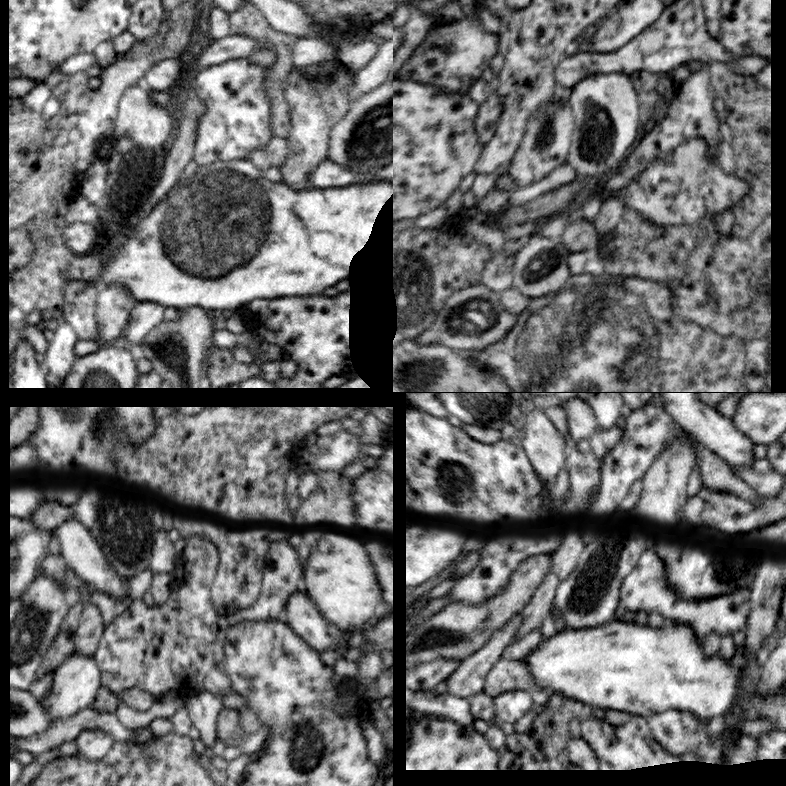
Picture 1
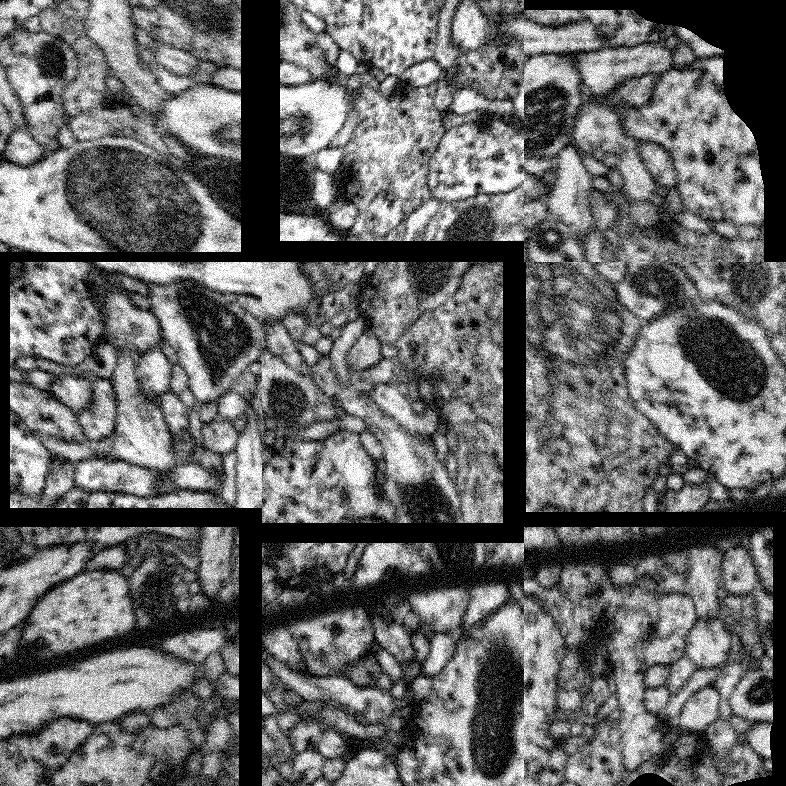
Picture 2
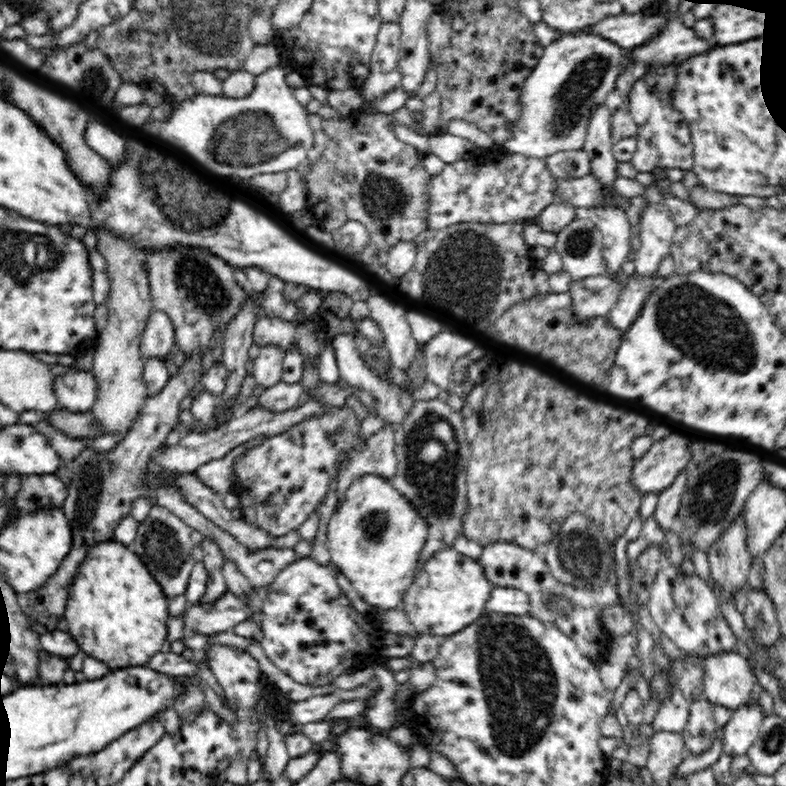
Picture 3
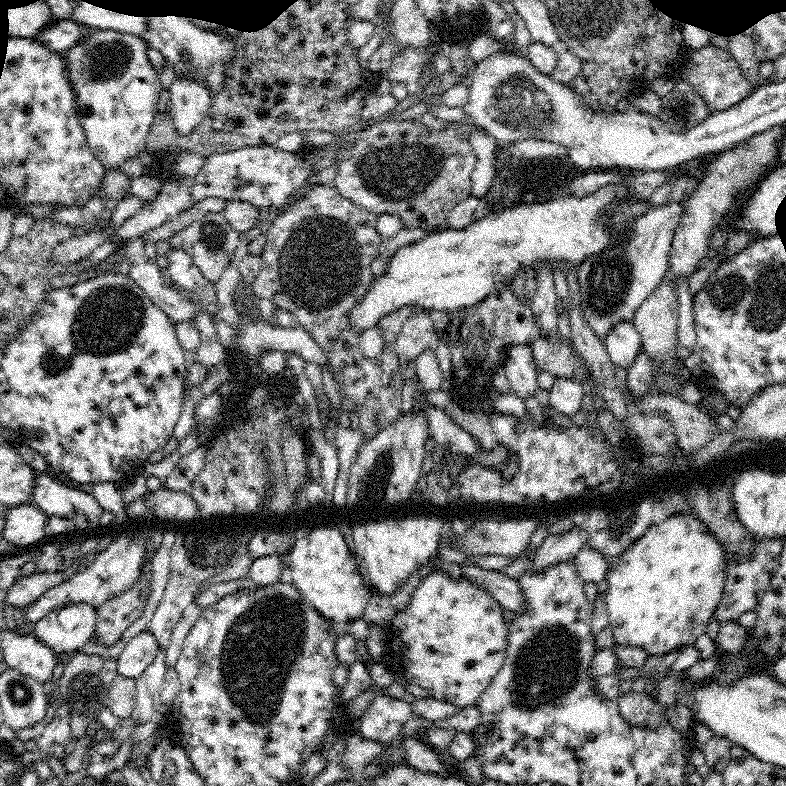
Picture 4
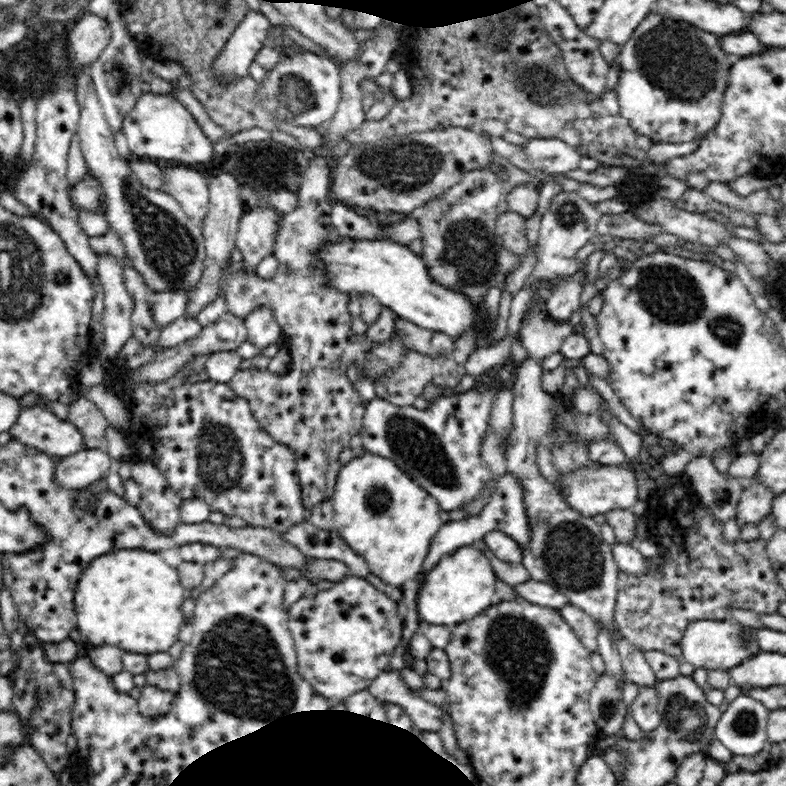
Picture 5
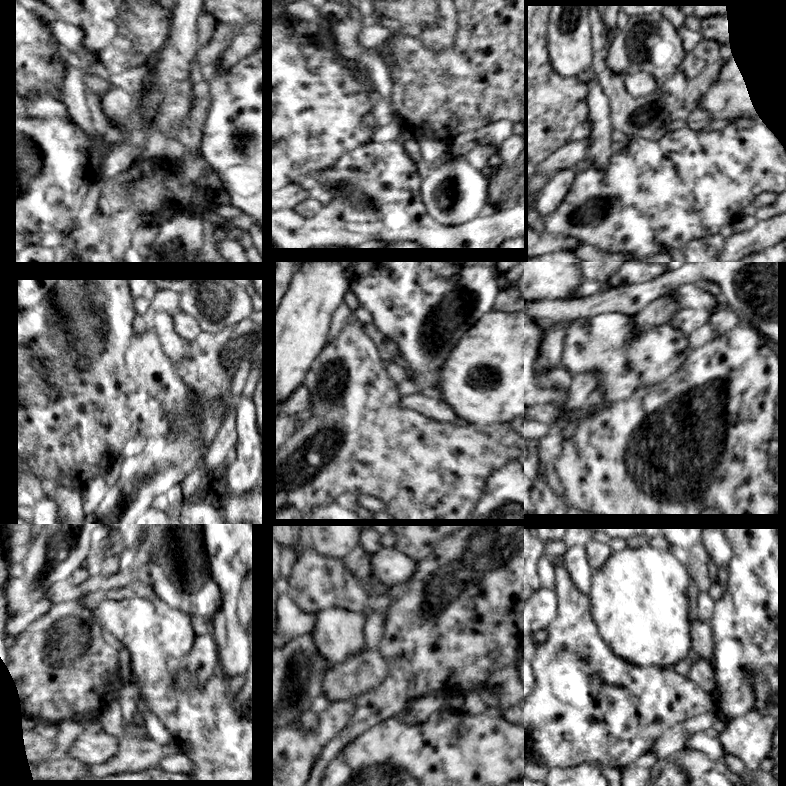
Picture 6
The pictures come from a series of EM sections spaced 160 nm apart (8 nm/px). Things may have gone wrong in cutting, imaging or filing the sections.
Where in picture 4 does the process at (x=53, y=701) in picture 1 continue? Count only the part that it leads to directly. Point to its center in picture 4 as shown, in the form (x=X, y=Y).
(x=66, y=629)

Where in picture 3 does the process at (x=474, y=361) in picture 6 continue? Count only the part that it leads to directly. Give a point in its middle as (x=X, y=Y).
(x=375, y=537)

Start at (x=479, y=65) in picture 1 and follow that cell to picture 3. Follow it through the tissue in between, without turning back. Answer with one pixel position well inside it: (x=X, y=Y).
(x=733, y=24)

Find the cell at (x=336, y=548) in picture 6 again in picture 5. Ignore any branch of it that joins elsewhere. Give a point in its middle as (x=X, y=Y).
(x=263, y=329)

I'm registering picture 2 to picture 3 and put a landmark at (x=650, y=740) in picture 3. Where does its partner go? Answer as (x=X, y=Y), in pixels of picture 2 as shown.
(x=621, y=703)

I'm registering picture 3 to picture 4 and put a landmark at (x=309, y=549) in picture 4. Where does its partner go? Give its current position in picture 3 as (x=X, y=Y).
(x=473, y=570)

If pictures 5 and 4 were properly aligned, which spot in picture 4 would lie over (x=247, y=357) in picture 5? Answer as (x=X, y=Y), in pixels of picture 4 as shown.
(x=538, y=377)

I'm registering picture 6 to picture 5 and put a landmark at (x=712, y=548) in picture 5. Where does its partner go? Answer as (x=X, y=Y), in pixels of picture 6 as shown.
(x=504, y=47)

